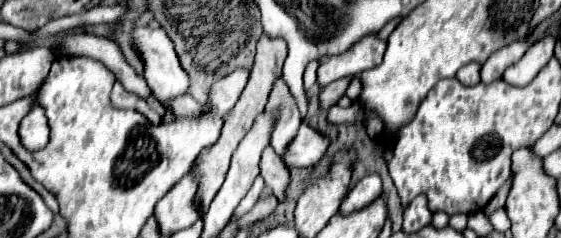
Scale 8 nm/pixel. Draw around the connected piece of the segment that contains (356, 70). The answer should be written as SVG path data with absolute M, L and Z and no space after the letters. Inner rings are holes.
M371 34L363 36L363 40L357 40L357 44L353 44L353 48L347 52L325 58L317 70L319 86L327 86L343 76L359 76L363 70L379 66L385 46L385 40L379 40L377 34Z

